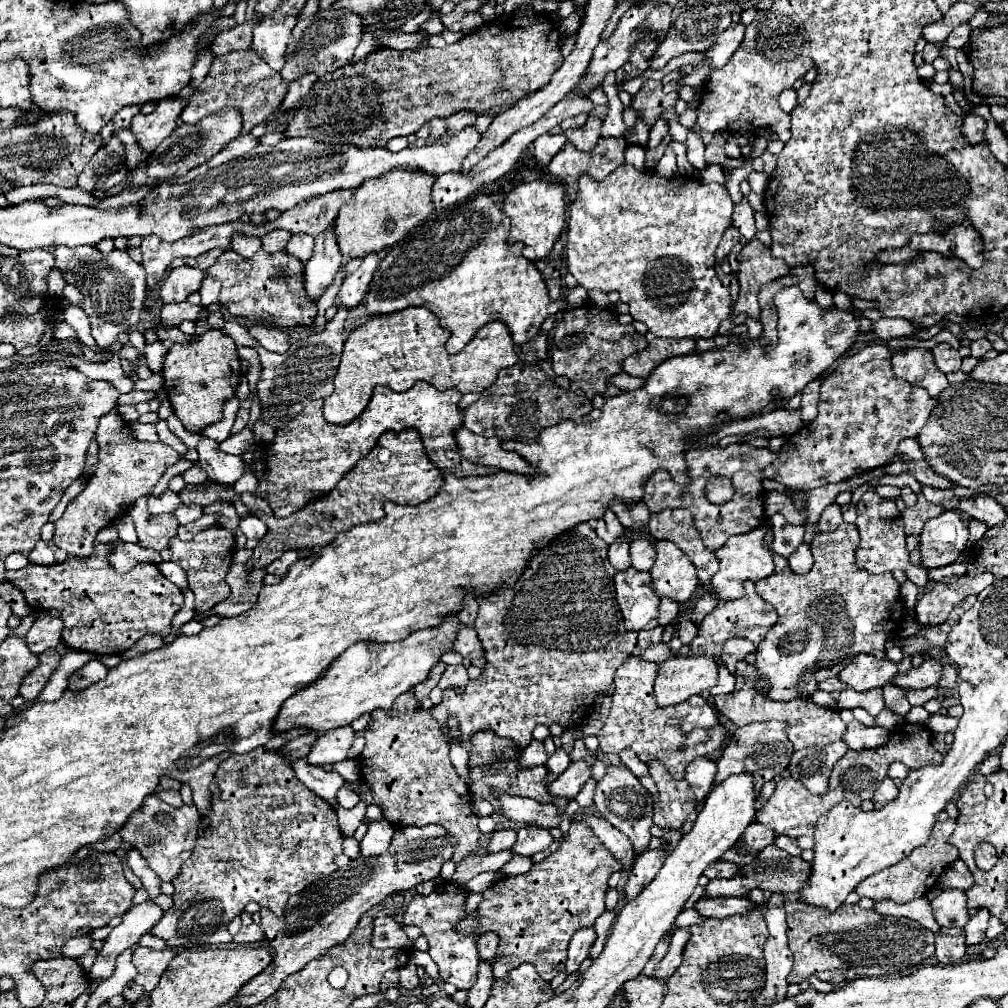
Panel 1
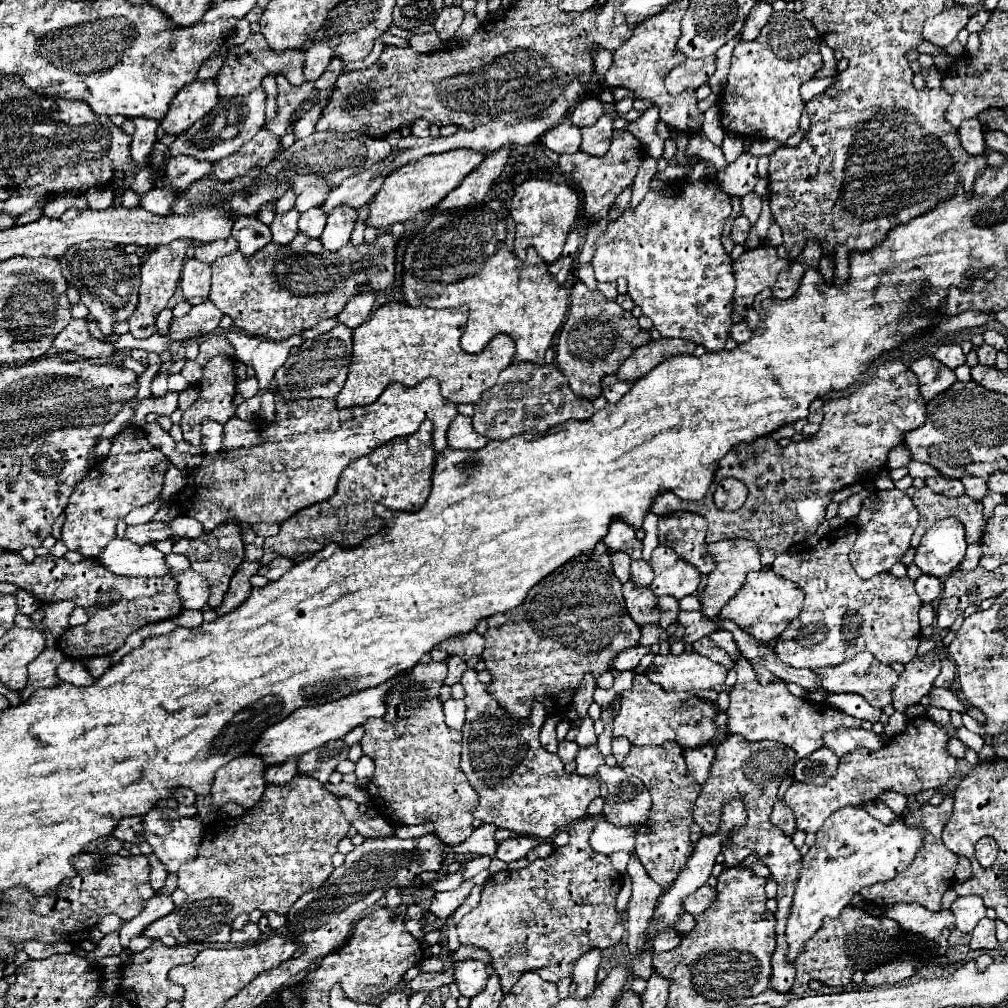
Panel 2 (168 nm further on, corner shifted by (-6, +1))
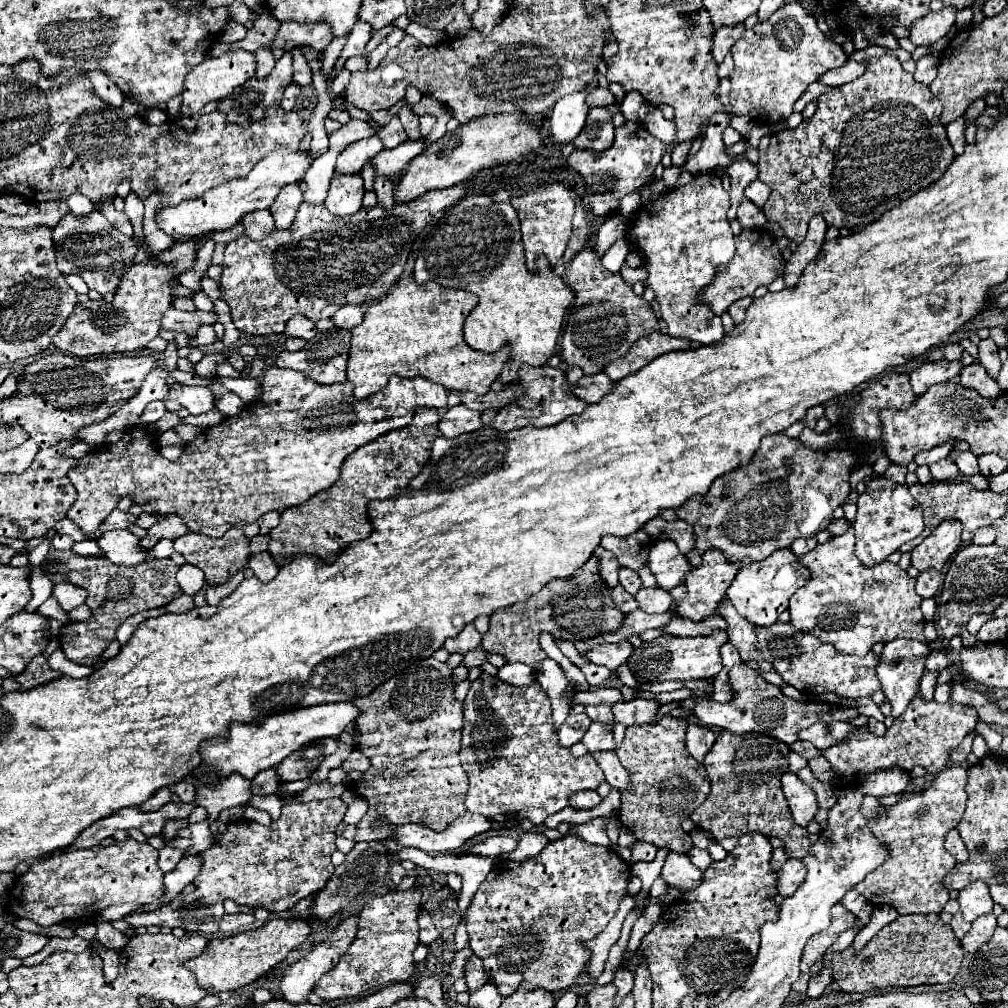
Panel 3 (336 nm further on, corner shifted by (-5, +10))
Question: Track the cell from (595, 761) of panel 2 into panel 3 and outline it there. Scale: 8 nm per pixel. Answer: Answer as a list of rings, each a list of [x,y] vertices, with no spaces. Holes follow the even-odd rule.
[[[594,721],[594,723],[590,725],[590,729],[586,731],[582,743],[588,747],[590,753],[614,749],[614,733],[612,733],[612,725],[604,725],[604,723],[600,723],[600,721]]]

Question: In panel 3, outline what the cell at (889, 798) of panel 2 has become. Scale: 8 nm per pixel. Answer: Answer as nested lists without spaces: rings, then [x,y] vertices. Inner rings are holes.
[[[882,769],[880,773],[870,773],[862,785],[864,795],[898,795],[910,785],[910,775],[904,769]]]

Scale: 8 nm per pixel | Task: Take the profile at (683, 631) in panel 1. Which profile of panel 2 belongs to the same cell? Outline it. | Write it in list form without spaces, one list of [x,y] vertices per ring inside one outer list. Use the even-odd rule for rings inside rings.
[[[703,636],[703,638],[695,640],[695,642],[691,644],[691,648],[693,648],[695,652],[699,652],[699,654],[705,654],[705,656],[711,658],[713,662],[723,664],[725,668],[733,668],[733,666],[735,666],[735,662],[729,658],[729,654],[725,654],[719,646],[715,646],[709,636]]]

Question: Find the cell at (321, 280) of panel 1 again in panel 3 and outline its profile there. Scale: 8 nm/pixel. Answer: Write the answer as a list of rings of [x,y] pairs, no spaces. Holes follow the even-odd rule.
[[[334,171],[332,187],[328,191],[324,205],[328,207],[330,213],[348,217],[362,207],[362,197],[364,197],[364,187],[362,187],[360,173],[348,175],[348,173]]]

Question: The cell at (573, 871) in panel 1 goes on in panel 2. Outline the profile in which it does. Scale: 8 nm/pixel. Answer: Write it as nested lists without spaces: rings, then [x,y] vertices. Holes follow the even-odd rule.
[[[585,816],[579,822],[573,822],[569,830],[569,844],[557,848],[549,858],[535,860],[521,870],[503,870],[493,874],[483,886],[479,906],[463,916],[457,924],[461,944],[473,944],[489,950],[491,966],[499,974],[505,994],[525,970],[537,972],[547,982],[559,982],[571,976],[573,962],[581,956],[581,952],[589,948],[605,950],[609,946],[615,946],[623,938],[623,920],[615,912],[615,898],[621,888],[621,876],[611,866],[609,856],[597,854],[589,846],[589,836],[595,826],[597,820],[593,816]],[[555,898],[559,900],[559,904],[553,904]]]

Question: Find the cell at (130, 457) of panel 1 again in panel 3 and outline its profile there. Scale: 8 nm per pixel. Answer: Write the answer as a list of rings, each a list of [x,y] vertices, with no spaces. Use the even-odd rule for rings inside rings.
[[[276,365],[268,367],[258,379],[262,385],[262,395],[254,403],[248,403],[244,411],[236,417],[226,417],[220,425],[202,429],[202,433],[184,445],[180,459],[168,461],[160,455],[155,437],[144,436],[144,429],[130,429],[118,443],[104,443],[96,449],[90,449],[76,465],[68,471],[68,479],[78,491],[78,499],[68,511],[68,519],[74,521],[84,535],[92,535],[100,521],[117,507],[122,497],[130,495],[144,513],[166,517],[178,515],[188,531],[200,533],[212,539],[220,539],[228,527],[244,527],[258,521],[268,511],[284,511],[294,505],[306,503],[316,493],[332,487],[340,477],[342,461],[354,453],[358,447],[376,441],[392,429],[400,429],[412,423],[412,417],[418,405],[446,405],[446,389],[428,379],[400,379],[390,377],[388,385],[376,395],[356,401],[352,397],[350,383],[332,383],[320,385],[312,381],[306,373],[294,369],[280,369]]]

